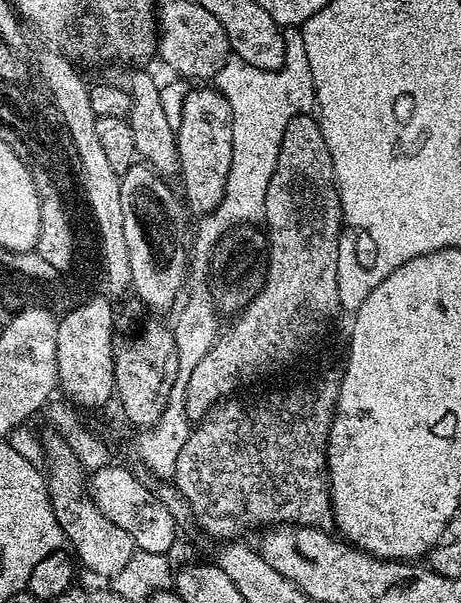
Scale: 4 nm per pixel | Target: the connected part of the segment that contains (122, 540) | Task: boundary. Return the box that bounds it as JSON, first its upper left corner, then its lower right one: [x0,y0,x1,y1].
[44,433,136,581]

